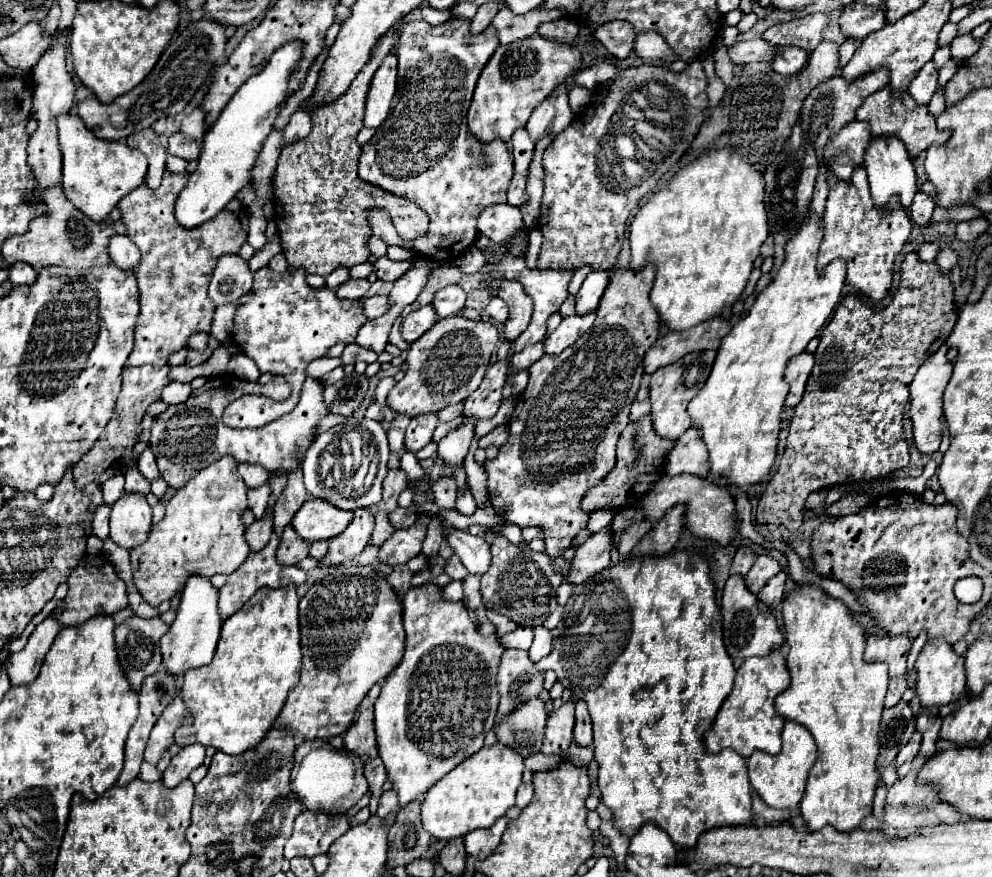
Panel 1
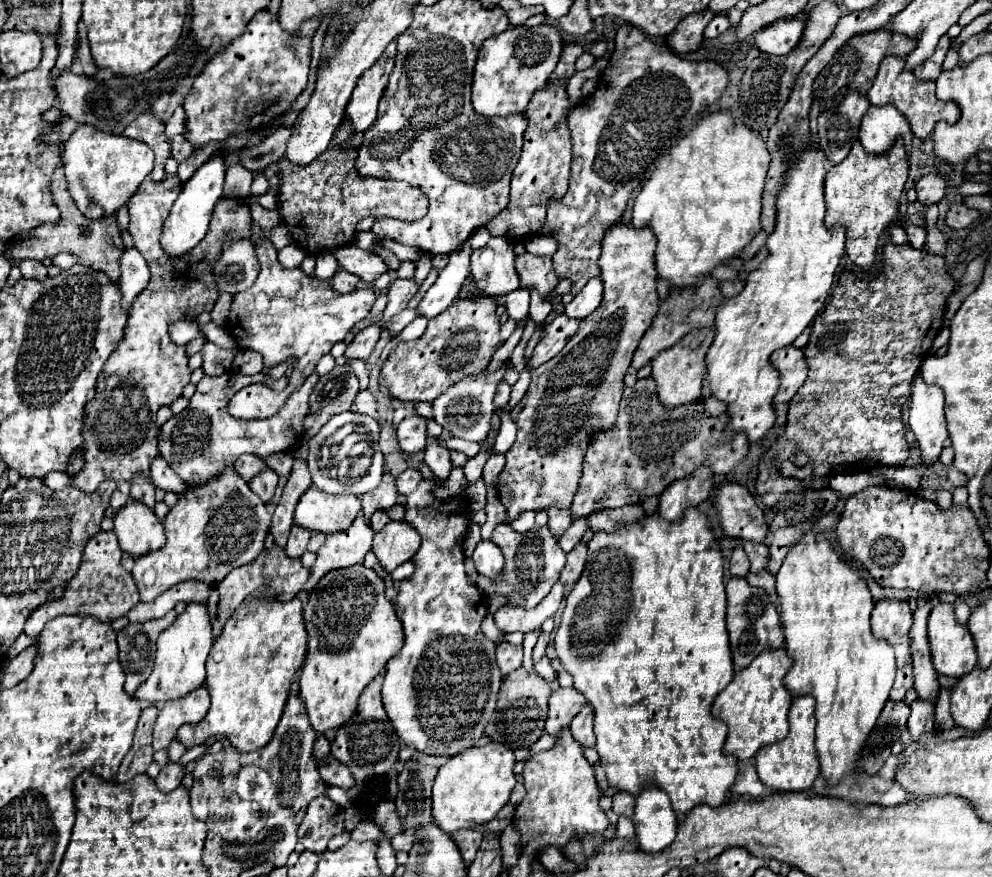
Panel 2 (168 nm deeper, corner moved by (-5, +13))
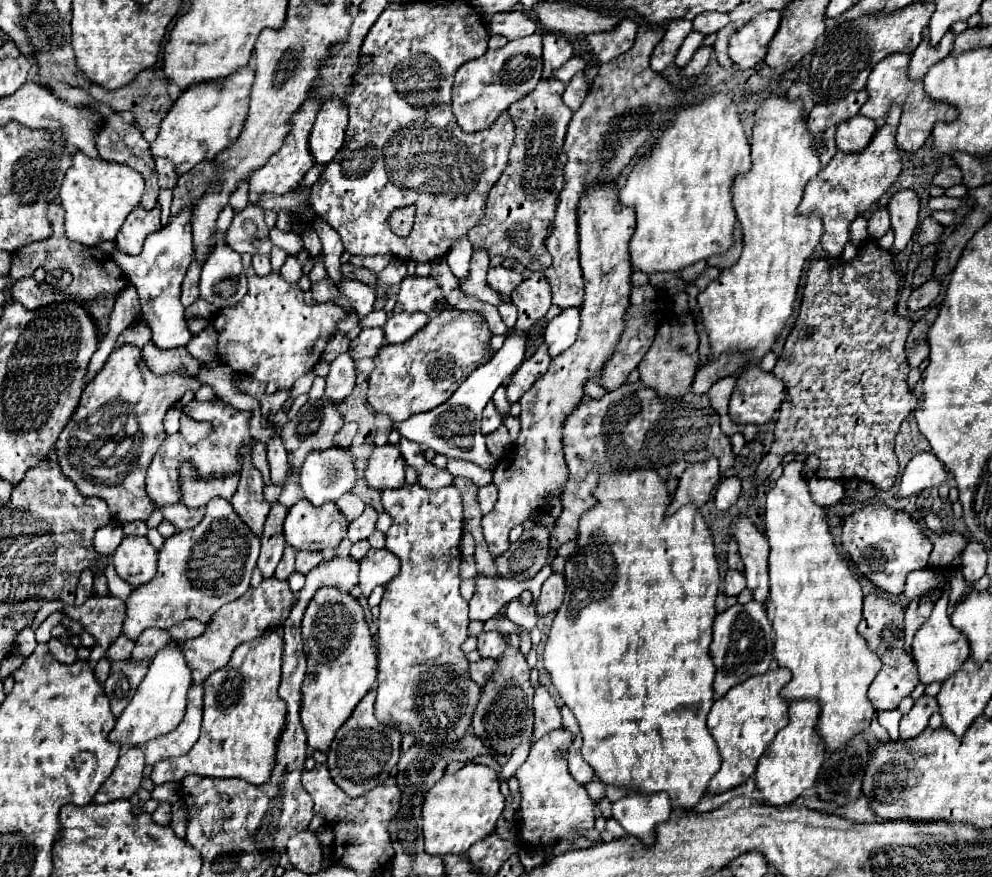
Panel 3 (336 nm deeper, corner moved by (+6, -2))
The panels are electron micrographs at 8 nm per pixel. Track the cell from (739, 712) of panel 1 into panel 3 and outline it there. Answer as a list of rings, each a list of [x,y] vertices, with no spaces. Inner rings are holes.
[[[777,668],[761,676],[751,676],[743,684],[731,688],[723,698],[715,700],[707,718],[707,728],[717,742],[721,754],[721,770],[709,782],[707,786],[709,794],[721,794],[725,790],[731,790],[753,776],[757,760],[765,754],[775,734],[789,722],[787,716],[789,704],[787,700],[781,700],[779,694],[787,682],[789,672],[785,672],[785,668]]]

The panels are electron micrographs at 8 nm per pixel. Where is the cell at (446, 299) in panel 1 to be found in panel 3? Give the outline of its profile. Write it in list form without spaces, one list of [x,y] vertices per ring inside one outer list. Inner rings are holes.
[[[395,312],[393,316],[387,318],[383,332],[385,332],[385,342],[387,344],[401,344],[409,340],[415,332],[419,332],[425,324],[429,322],[429,314],[423,312]]]

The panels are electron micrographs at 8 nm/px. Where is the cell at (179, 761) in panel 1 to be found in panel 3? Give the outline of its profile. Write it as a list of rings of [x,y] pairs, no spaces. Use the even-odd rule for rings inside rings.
[[[167,802],[159,804],[159,808],[153,812],[153,822],[169,826],[169,822],[171,822],[171,806]]]

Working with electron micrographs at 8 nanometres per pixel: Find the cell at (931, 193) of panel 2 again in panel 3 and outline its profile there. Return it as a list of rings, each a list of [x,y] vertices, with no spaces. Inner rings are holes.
[[[899,190],[889,198],[887,204],[889,216],[891,216],[891,228],[895,232],[895,242],[891,246],[891,252],[901,252],[907,242],[913,238],[913,232],[919,222],[919,198],[913,190]]]

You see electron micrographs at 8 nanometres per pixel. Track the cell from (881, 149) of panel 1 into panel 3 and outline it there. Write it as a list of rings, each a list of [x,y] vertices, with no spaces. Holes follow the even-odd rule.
[[[853,116],[853,120],[845,120],[839,124],[837,132],[835,132],[835,146],[841,152],[857,152],[863,150],[873,132],[877,130],[873,120],[867,120],[865,116]]]

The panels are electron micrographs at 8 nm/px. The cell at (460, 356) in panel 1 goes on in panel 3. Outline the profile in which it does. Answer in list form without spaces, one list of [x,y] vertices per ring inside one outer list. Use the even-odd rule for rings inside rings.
[[[453,308],[435,312],[413,340],[405,340],[405,344],[387,344],[373,358],[375,368],[369,376],[367,404],[375,412],[387,414],[393,422],[403,422],[413,414],[437,408],[453,396],[457,384],[461,384],[469,372],[491,360],[493,348],[489,340],[491,330],[481,314]]]

